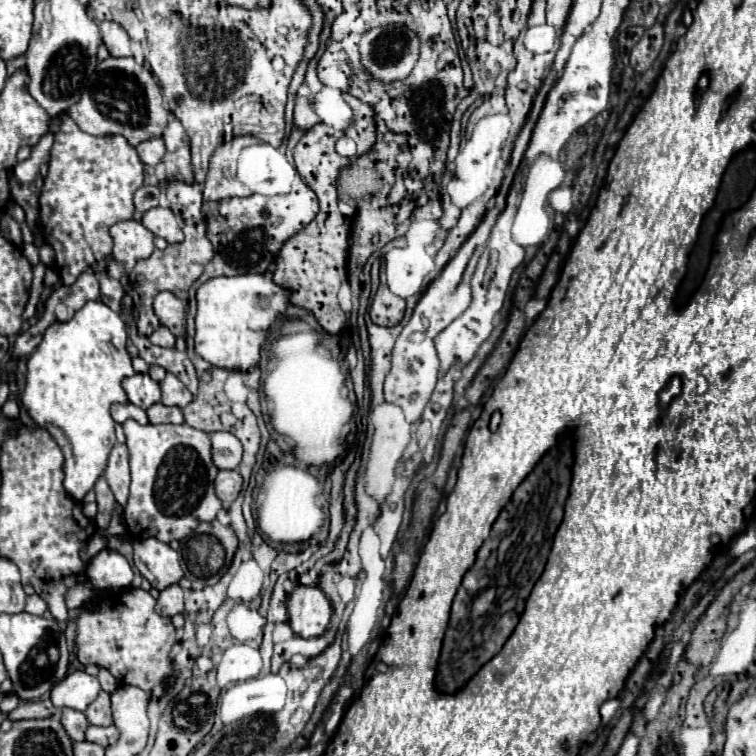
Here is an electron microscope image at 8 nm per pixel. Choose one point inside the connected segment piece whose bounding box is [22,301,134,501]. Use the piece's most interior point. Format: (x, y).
(75, 374)

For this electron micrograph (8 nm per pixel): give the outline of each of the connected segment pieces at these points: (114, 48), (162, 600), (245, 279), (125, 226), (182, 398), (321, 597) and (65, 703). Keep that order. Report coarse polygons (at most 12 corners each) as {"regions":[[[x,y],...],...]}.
{"regions":[[[102,21],[104,45],[114,57],[128,57],[130,37],[120,23]],[[178,583],[160,591],[156,611],[174,617],[184,611],[184,591]],[[270,275],[206,281],[196,353],[246,371],[288,291]],[[140,221],[110,227],[112,259],[126,273],[150,257],[154,235]],[[172,373],[160,381],[164,405],[186,407],[194,399]],[[318,587],[290,593],[290,627],[304,639],[322,635],[332,605]],[[86,671],[52,687],[52,703],[86,711],[100,683]]]}

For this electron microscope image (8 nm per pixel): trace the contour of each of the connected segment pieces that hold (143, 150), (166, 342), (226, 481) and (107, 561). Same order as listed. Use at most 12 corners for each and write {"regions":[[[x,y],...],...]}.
{"regions":[[[160,137],[136,147],[144,165],[154,167],[166,147]],[[166,327],[156,329],[150,341],[158,347],[174,347],[174,335]],[[218,471],[216,495],[230,505],[242,489],[234,471]],[[102,549],[86,579],[102,591],[126,589],[132,567],[122,553]]]}

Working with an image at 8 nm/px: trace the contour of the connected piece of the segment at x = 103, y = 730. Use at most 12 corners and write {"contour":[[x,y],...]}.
{"contour":[[114,725],[86,729],[86,741],[102,747],[112,745],[118,737]]}

